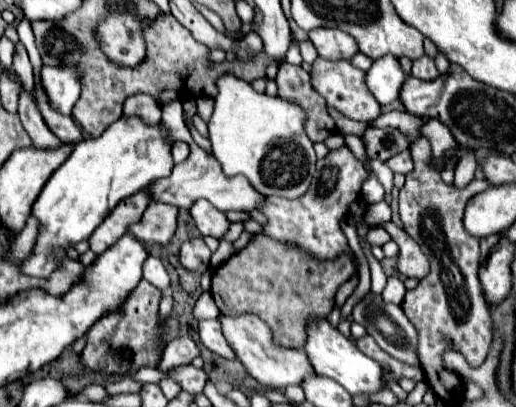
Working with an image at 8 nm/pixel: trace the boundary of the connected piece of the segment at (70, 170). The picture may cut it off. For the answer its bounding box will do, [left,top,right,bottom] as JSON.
[18,117,172,279]

